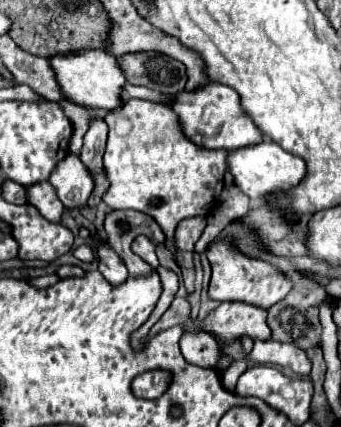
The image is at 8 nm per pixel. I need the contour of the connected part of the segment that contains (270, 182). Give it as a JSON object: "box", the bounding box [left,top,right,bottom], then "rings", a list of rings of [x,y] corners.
{"box":[227,139,305,199],"rings":[[[265,139],[261,143],[231,151],[227,155],[227,171],[233,175],[235,187],[239,187],[245,195],[249,195],[251,199],[263,199],[265,193],[295,187],[305,175],[305,161],[297,155],[283,151],[277,143]]]}

